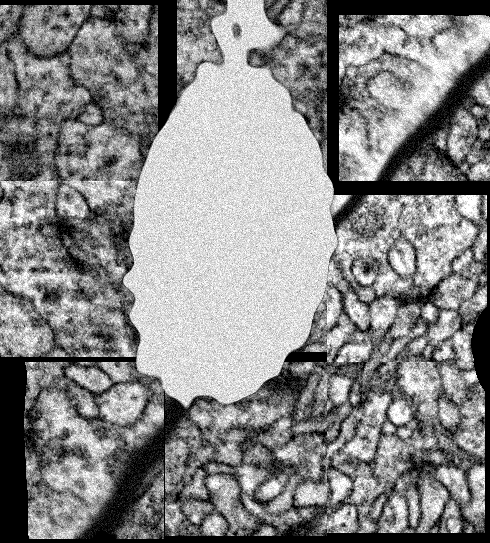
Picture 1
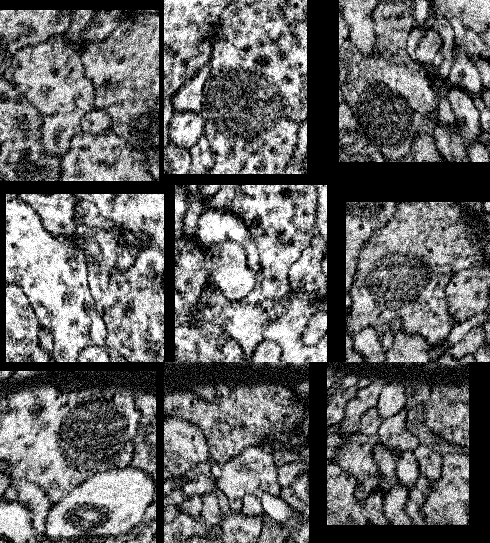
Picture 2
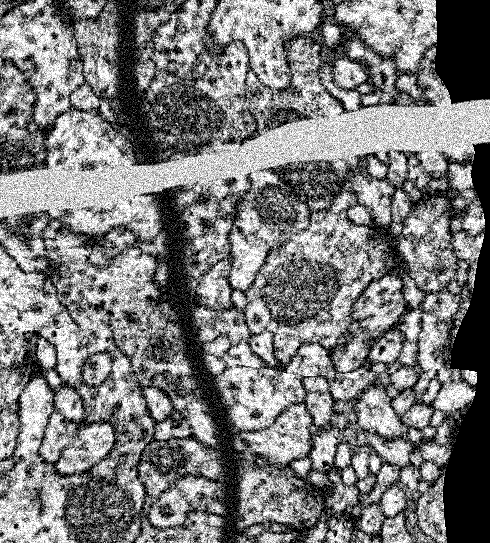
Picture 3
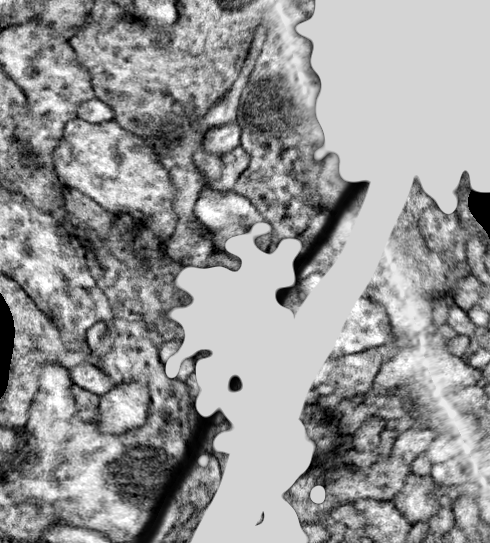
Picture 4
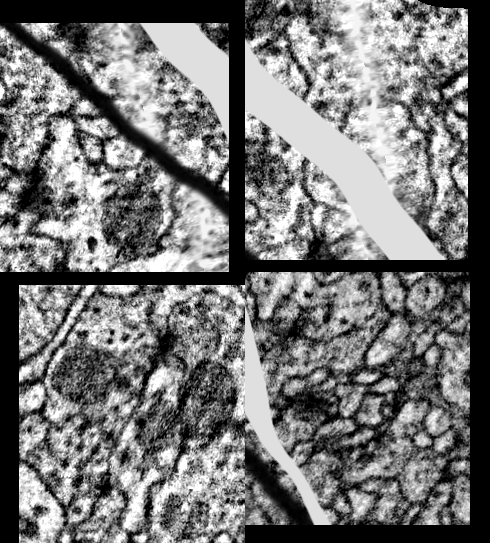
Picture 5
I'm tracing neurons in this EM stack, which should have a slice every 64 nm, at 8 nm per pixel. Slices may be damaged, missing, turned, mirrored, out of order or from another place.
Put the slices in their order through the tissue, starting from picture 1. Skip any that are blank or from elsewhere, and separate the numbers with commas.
1, 5, 4, 2, 3

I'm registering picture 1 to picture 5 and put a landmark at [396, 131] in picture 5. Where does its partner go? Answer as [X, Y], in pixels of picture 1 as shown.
[125, 163]

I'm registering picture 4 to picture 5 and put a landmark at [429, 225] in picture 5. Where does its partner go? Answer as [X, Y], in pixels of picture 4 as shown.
[169, 253]

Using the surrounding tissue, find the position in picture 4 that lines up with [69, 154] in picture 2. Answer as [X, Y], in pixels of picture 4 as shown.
[64, 141]

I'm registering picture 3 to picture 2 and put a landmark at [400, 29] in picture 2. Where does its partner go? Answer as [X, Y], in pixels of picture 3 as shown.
[308, 58]

